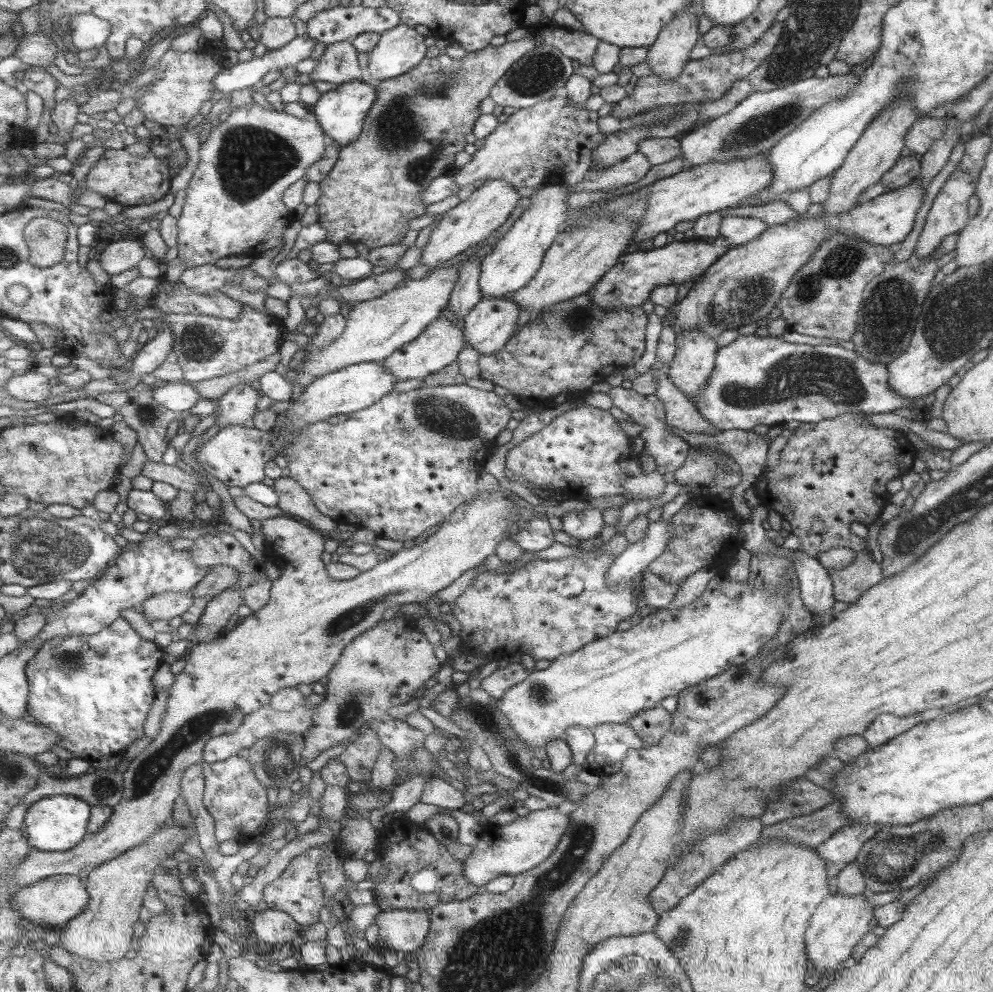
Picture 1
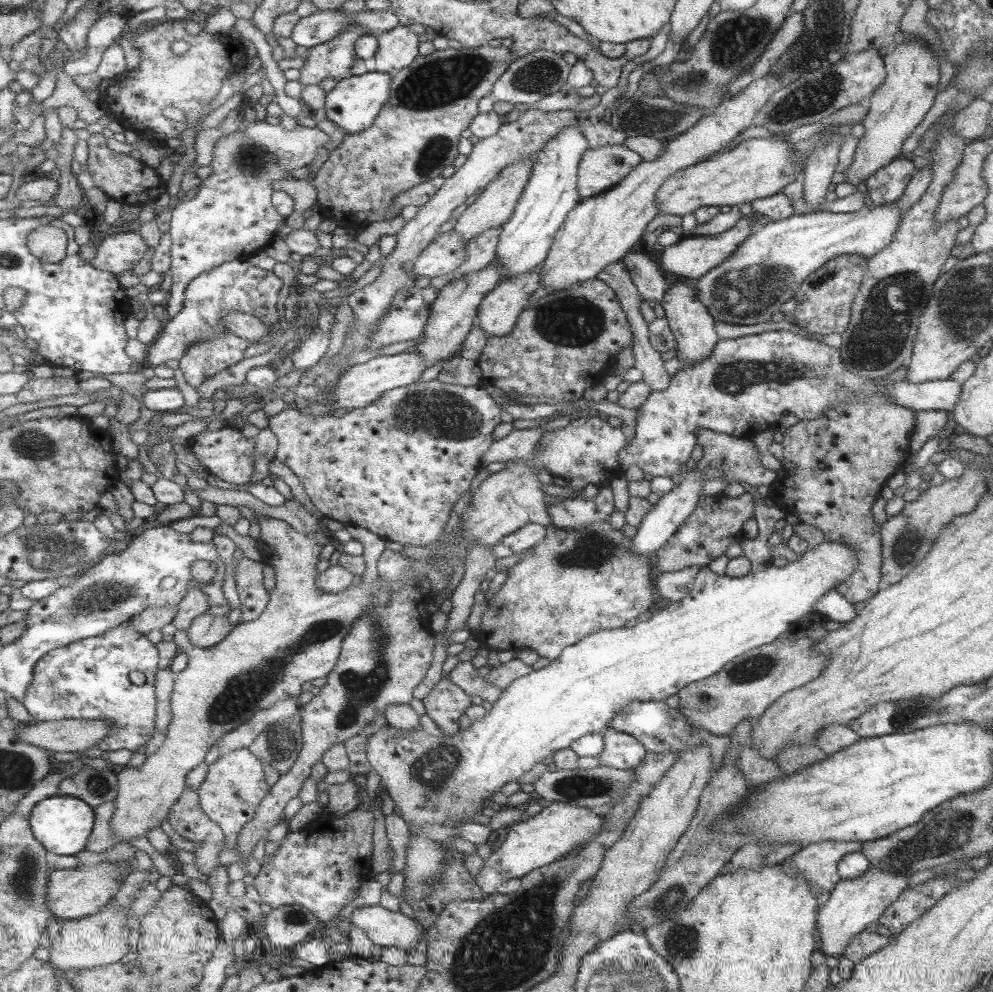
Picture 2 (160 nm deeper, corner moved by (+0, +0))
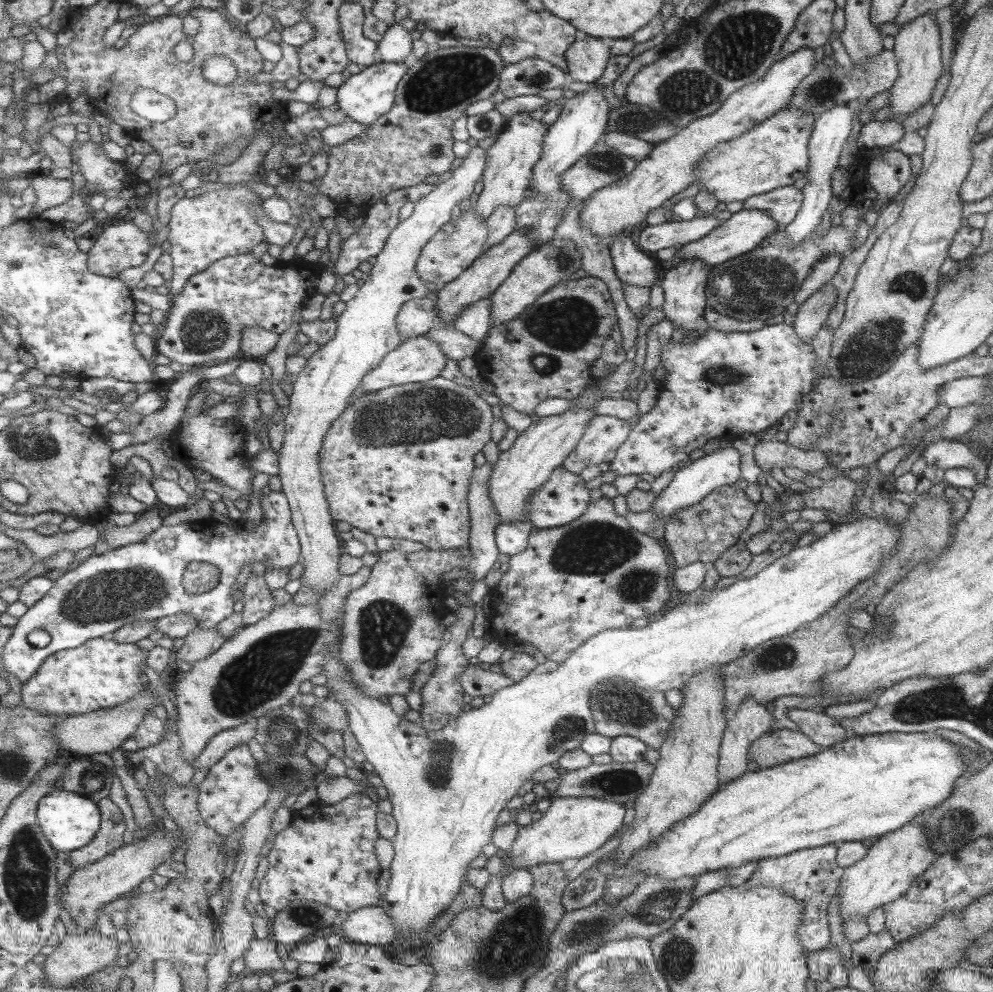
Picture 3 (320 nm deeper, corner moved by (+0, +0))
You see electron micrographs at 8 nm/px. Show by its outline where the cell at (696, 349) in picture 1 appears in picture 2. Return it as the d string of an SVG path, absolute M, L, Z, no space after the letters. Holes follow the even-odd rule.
M679 277L670 286L669 292L664 296L662 308L668 318L676 346L676 355L683 365L705 360L715 348L719 335L715 329L715 319L708 313L707 307L696 297L692 289L692 280Z

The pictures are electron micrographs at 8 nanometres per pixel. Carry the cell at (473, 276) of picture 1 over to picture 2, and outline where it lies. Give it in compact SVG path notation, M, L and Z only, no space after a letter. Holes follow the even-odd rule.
M502 226L485 230L479 236L473 237L468 244L469 258L455 272L455 278L460 279L487 268L498 258L498 248L501 242Z

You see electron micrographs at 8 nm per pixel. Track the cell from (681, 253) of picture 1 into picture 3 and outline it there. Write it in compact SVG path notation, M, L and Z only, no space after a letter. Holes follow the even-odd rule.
M741 209L733 213L729 219L721 222L715 228L712 228L705 236L699 237L693 242L683 244L676 251L673 260L682 261L685 259L695 259L703 261L711 268L728 261L729 259L739 257L740 254L748 253L756 249L760 242L766 240L768 236L779 227L779 224L773 220L764 210L745 210Z

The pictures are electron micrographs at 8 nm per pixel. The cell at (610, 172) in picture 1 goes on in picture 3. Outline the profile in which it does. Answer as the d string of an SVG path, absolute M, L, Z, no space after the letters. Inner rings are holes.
M602 140L560 176L560 183L573 199L589 200L599 189L631 174L637 163Z

